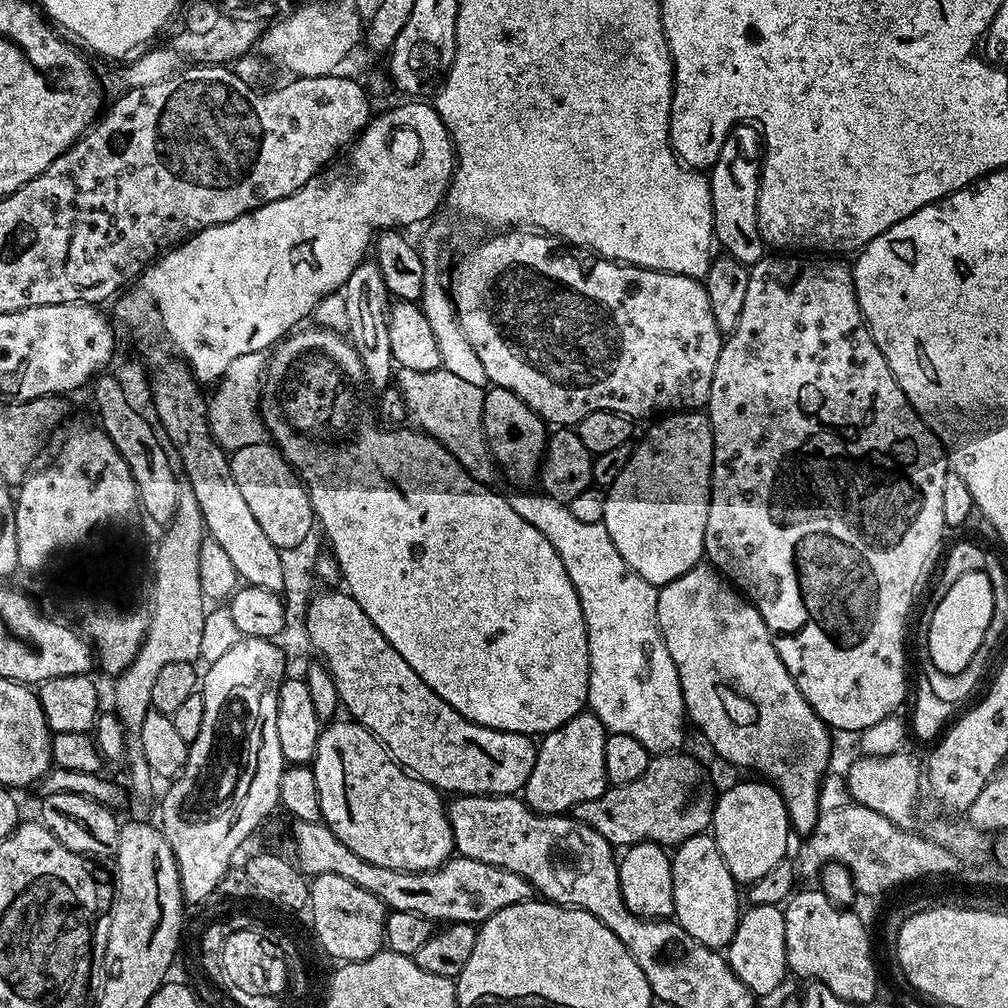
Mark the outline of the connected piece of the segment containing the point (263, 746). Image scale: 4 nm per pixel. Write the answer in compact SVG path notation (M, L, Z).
M246 636L241 638L236 646L227 650L222 658L209 663L204 669L202 691L206 711L202 714L204 736L199 736L200 744L214 744L214 733L220 724L220 711L223 710L224 703L231 696L241 696L249 714L252 715L246 738L253 746L259 746L260 752L270 754L270 759L264 760L264 764L260 764L260 769L256 772L256 784L260 784L260 788L278 786L286 767L282 746L278 746L278 694L280 685L286 679L283 650L272 640Z

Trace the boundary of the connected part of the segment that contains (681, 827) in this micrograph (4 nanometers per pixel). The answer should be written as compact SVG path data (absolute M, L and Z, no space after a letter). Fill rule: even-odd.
M677 750L667 754L656 754L649 759L646 770L634 782L609 786L598 798L590 798L590 802L582 802L574 810L574 818L602 834L606 842L614 846L631 846L649 840L661 845L679 846L692 836L707 833L712 826L712 805L714 792L704 785L704 772L700 761L693 756Z

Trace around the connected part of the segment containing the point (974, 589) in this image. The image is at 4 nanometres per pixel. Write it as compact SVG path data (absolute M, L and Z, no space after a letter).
M979 570L976 573L963 575L958 582L954 582L954 586L950 586L950 590L946 590L946 594L942 594L942 598L936 604L936 609L929 615L927 627L932 628L932 645L929 646L928 653L926 653L927 659L932 660L934 666L938 666L938 670L946 674L956 675L965 670L974 657L975 651L982 645L983 635L986 634L986 628L990 626L994 610L994 590L989 573Z

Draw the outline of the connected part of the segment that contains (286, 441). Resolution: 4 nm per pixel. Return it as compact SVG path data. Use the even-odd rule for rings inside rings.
M308 327L293 331L275 345L266 364L262 415L271 439L283 452L288 463L296 469L308 489L313 517L318 521L319 527L320 524L324 527L324 532L328 535L327 547L340 564L343 587L358 602L358 606L366 610L366 618L370 618L370 622L378 626L386 642L390 642L390 646L394 646L394 650L398 650L398 654L402 654L402 658L410 662L418 678L422 678L422 682L426 682L430 690L439 694L467 720L503 732L522 732L533 738L558 730L558 726L570 722L570 718L585 711L588 703L588 631L580 599L574 590L574 582L570 582L570 574L566 574L566 566L562 566L558 550L550 546L542 530L530 526L530 522L526 522L526 518L522 518L522 514L514 510L507 495L499 496L498 493L491 492L493 489L489 485L475 480L433 436L411 427L381 426L372 420L364 420L368 412L364 408L356 408L356 392L352 389L364 376L364 367L355 347L341 333L340 337L328 328ZM292 352L300 353L292 360ZM323 428L337 432L337 444L333 446L332 452L324 453L323 442L315 436L315 432L320 432Z

